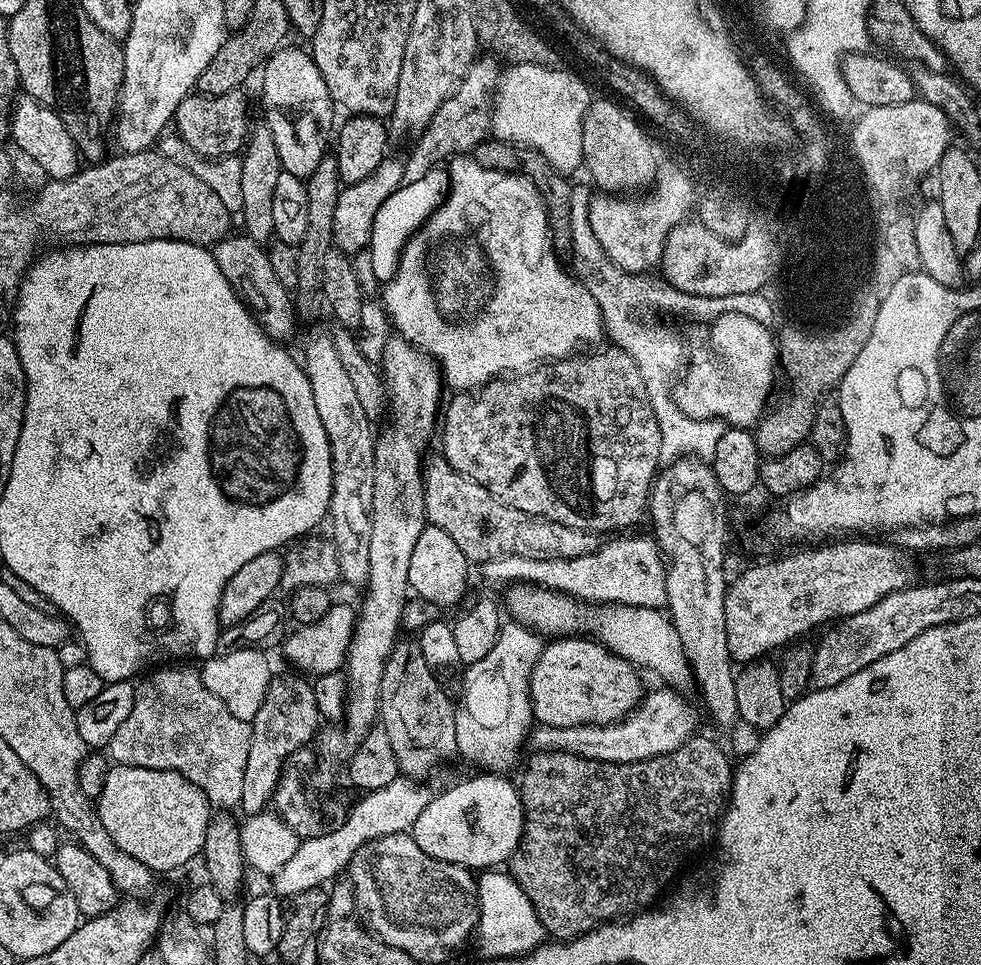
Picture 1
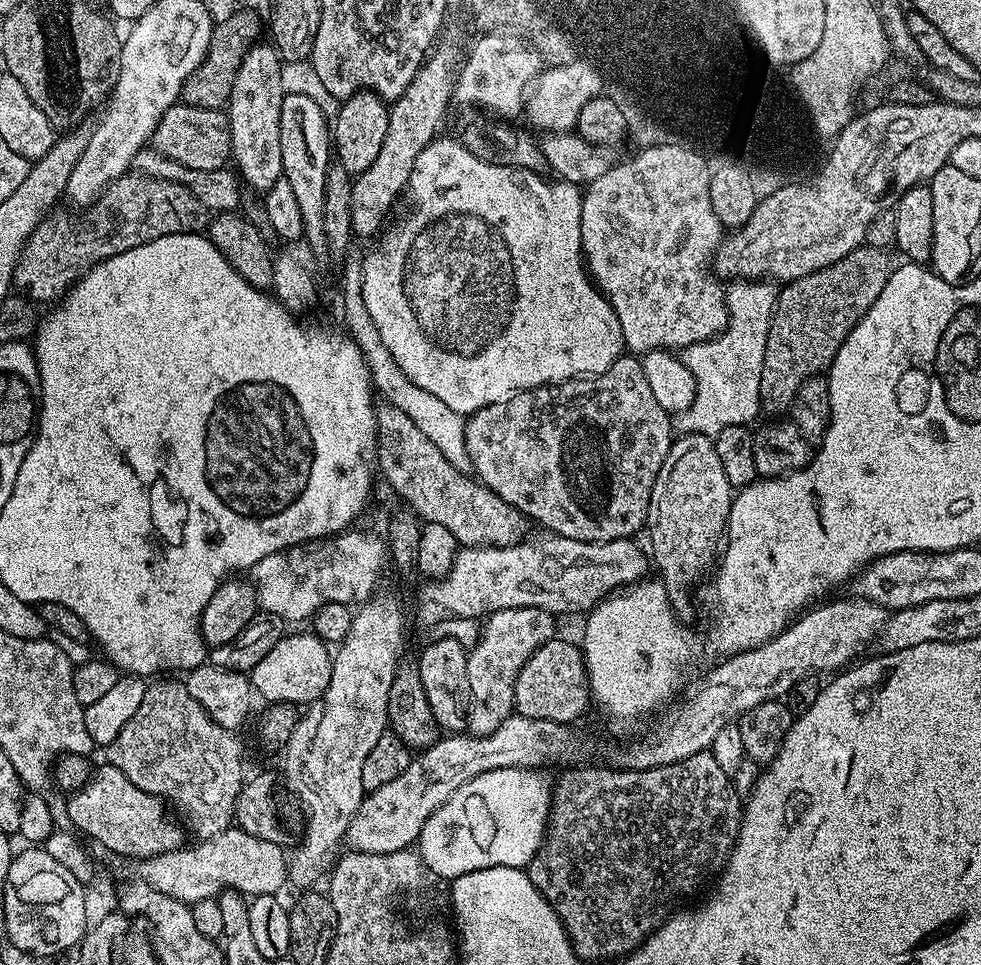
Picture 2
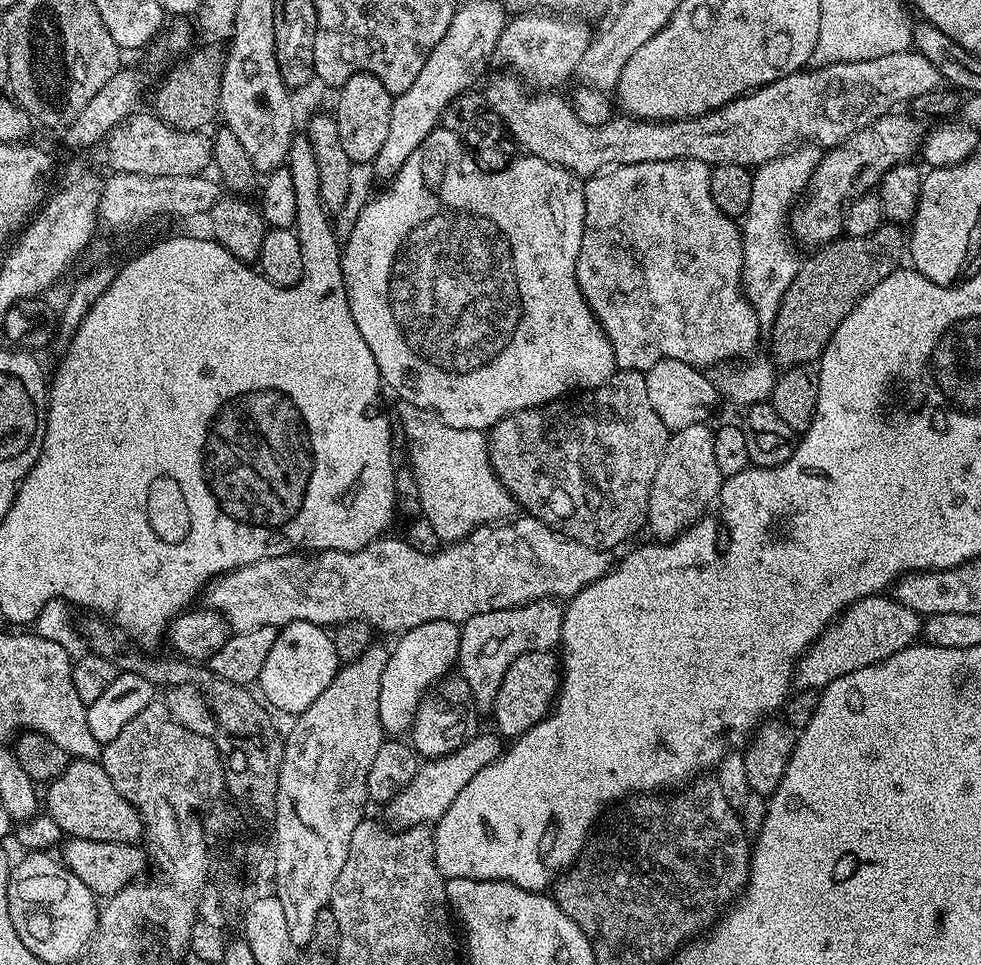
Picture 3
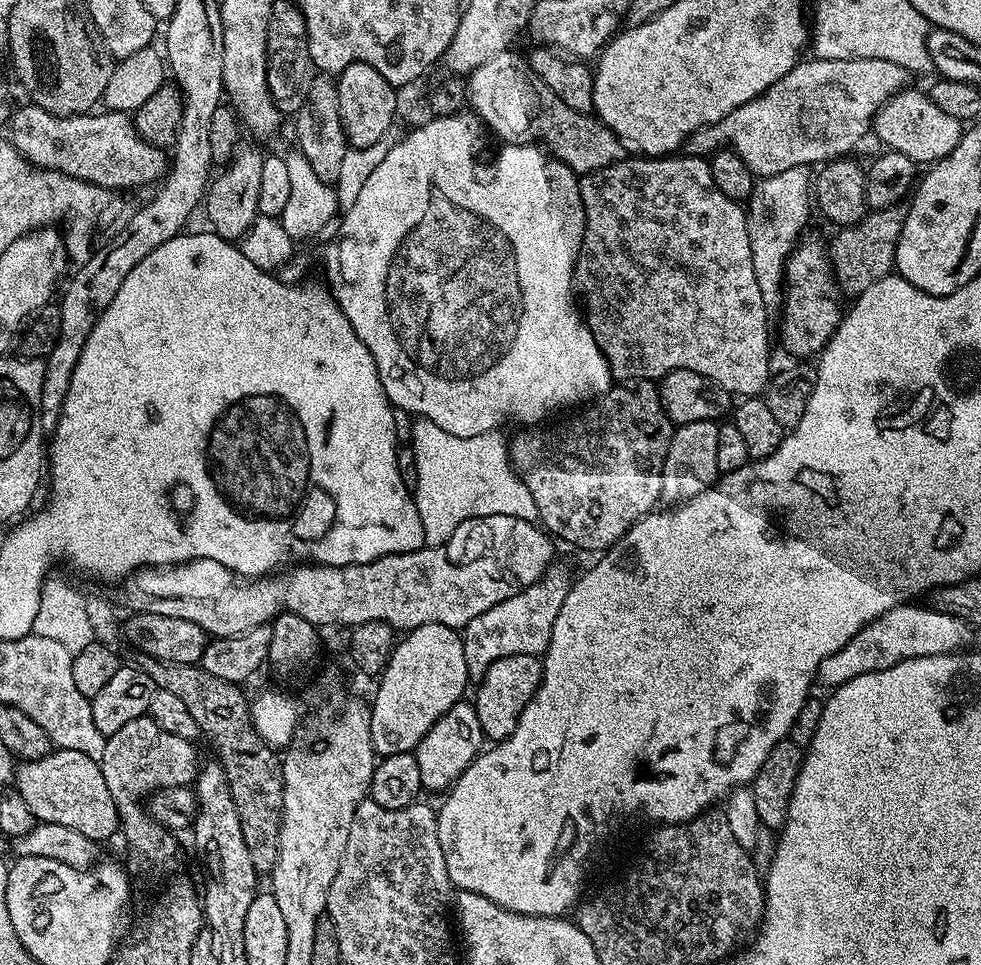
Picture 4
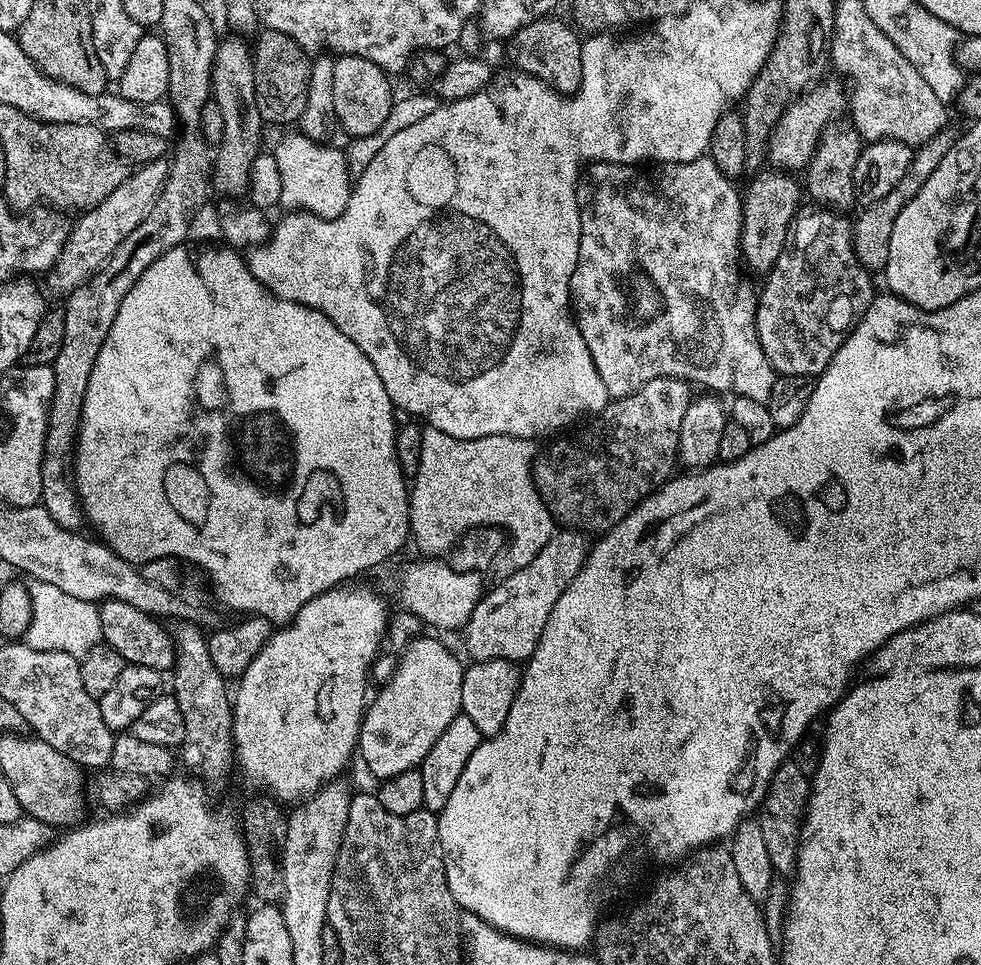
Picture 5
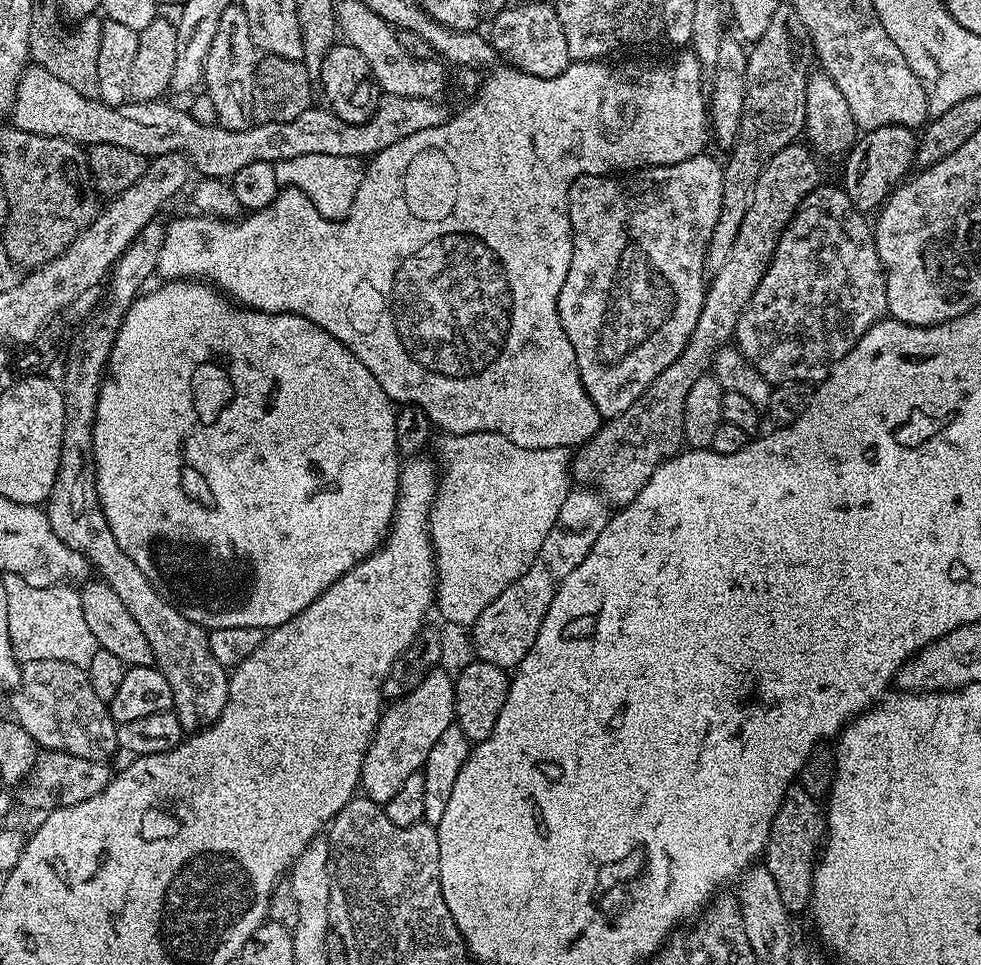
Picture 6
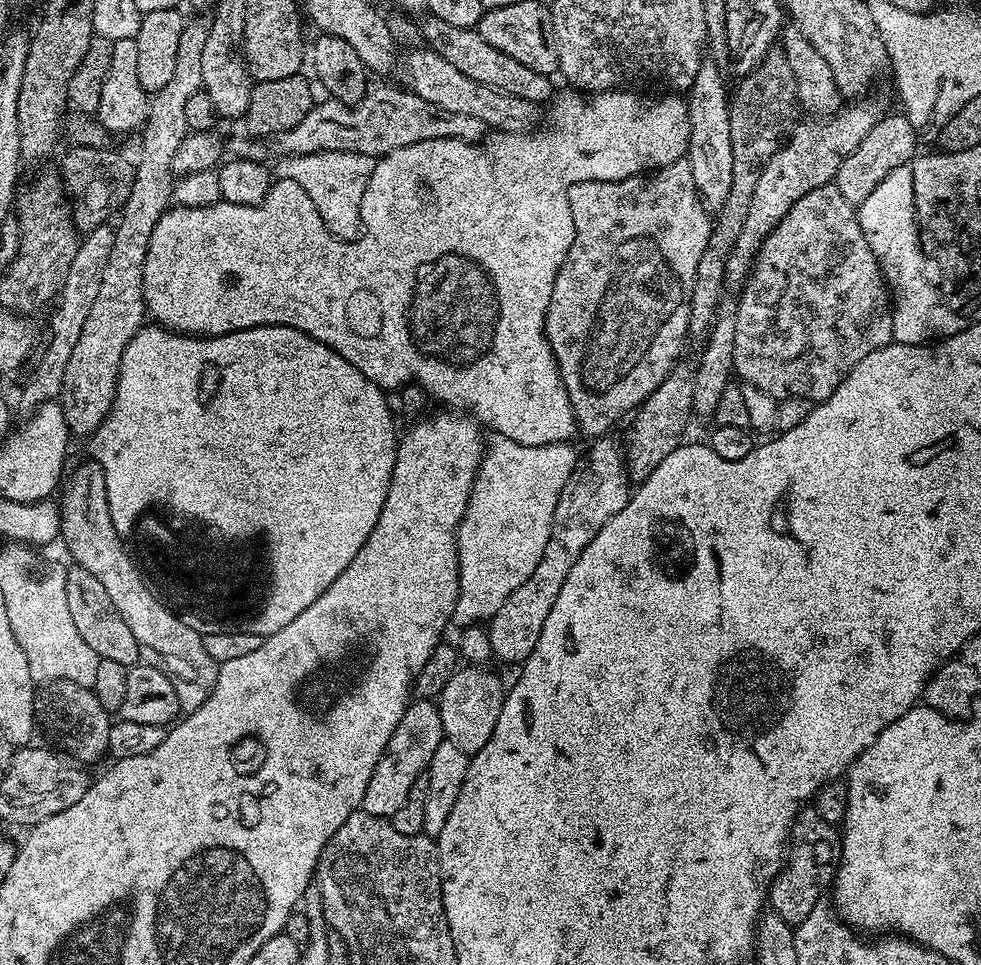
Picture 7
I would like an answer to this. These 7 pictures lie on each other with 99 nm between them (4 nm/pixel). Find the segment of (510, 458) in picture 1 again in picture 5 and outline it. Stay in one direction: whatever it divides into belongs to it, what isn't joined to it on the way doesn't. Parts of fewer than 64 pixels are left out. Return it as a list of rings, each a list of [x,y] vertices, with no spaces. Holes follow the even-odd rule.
[[[679,376],[654,378],[654,382],[646,382],[646,386],[634,394],[609,402],[602,411],[591,417],[589,424],[592,425],[589,428],[577,427],[571,434],[553,439],[553,444],[537,455],[532,461],[532,477],[553,520],[585,534],[603,534],[622,522],[622,518],[626,518],[626,514],[630,514],[636,504],[670,479],[674,472],[672,467],[678,464],[682,418],[694,397],[694,392],[688,389],[688,383],[687,379]]]

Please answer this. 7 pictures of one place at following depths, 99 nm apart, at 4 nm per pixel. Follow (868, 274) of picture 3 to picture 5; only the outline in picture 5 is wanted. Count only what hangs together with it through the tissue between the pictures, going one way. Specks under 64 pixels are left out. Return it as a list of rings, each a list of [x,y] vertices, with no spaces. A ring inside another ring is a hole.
[[[946,126],[938,134],[934,134],[934,138],[930,138],[930,142],[919,145],[913,151],[910,166],[906,170],[906,174],[902,174],[898,186],[894,186],[894,190],[890,190],[890,194],[886,194],[886,198],[871,201],[857,216],[854,216],[852,245],[862,266],[869,272],[879,273],[888,264],[890,234],[894,234],[894,222],[898,222],[898,214],[902,214],[902,210],[910,202],[910,198],[914,198],[914,194],[918,194],[918,190],[922,190],[922,186],[926,186],[926,178],[930,178],[930,174],[934,174],[934,170],[938,170],[942,158],[946,158],[946,154],[950,154],[950,150],[954,150],[957,139],[958,132],[955,132],[952,126]]]

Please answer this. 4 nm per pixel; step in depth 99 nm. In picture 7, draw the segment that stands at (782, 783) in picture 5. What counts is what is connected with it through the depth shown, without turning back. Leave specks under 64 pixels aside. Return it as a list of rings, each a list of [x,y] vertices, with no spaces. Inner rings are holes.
[[[805,806],[792,823],[790,843],[786,848],[786,863],[768,891],[767,903],[779,920],[798,925],[806,922],[810,910],[825,899],[824,891],[833,887],[836,870],[840,867],[841,833],[837,825],[826,822],[815,806]]]

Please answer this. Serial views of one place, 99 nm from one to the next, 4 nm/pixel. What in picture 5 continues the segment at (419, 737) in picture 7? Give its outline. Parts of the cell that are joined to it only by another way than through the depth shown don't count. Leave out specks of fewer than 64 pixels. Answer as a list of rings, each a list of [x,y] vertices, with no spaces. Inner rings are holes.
[[[428,634],[421,635],[419,640],[413,640],[403,652],[400,653],[394,674],[390,678],[390,682],[386,682],[379,689],[380,692],[371,697],[370,703],[365,707],[364,720],[360,723],[360,743],[358,745],[358,760],[368,767],[368,772],[372,776],[376,776],[377,781],[389,780],[394,778],[394,774],[400,774],[411,768],[419,768],[421,762],[426,758],[426,754],[430,754],[430,746],[434,746],[434,742],[438,742],[438,737],[442,735],[442,730],[446,730],[446,726],[450,726],[450,722],[454,722],[454,718],[461,715],[460,707],[462,706],[462,678],[464,677],[465,665],[460,664],[460,660],[443,644],[440,640],[431,640]]]

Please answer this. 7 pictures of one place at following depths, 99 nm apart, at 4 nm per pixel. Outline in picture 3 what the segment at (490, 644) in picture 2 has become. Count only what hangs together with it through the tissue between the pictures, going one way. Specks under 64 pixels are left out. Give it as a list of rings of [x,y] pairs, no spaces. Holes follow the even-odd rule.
[[[552,598],[535,600],[533,604],[523,604],[520,608],[494,610],[464,621],[460,629],[458,674],[471,686],[472,699],[481,713],[491,713],[498,686],[518,657],[527,652],[547,652],[559,645],[564,608],[556,604],[559,603]]]

